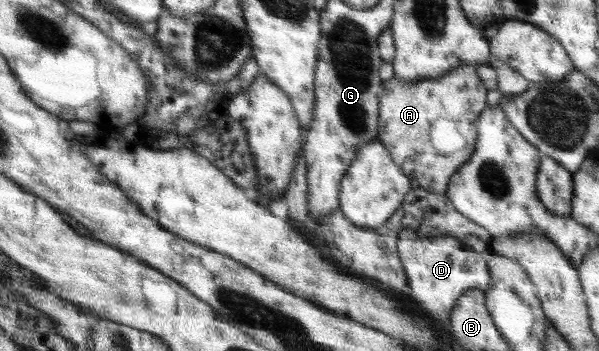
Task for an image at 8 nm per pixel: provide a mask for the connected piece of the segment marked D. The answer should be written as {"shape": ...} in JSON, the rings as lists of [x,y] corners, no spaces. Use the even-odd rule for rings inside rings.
{"shape":[[[402,229],[398,242],[399,258],[402,260],[407,282],[410,284],[409,296],[416,308],[430,320],[446,322],[451,320],[452,309],[467,290],[480,289],[489,292],[492,274],[487,266],[486,256],[472,250],[460,239],[451,236],[424,237],[412,229]]]}

